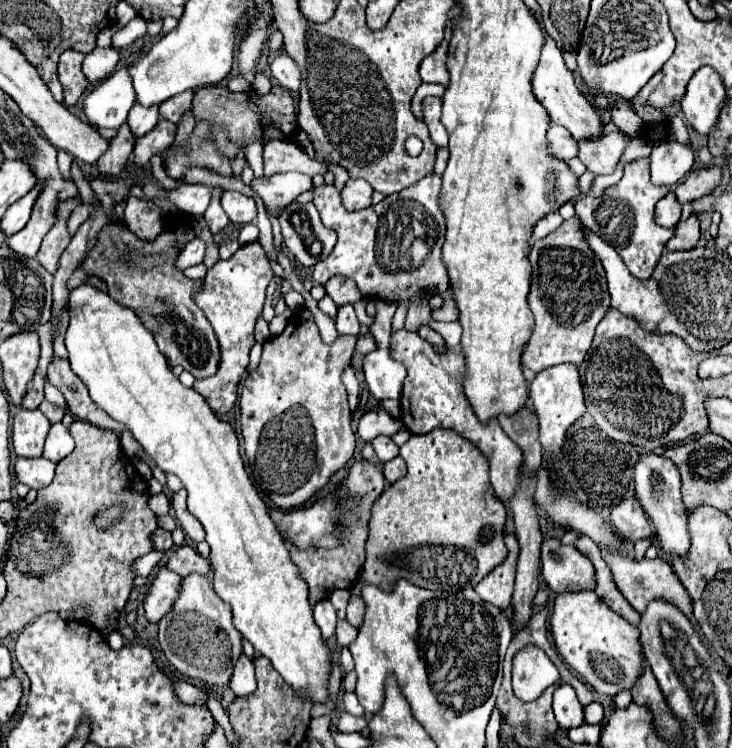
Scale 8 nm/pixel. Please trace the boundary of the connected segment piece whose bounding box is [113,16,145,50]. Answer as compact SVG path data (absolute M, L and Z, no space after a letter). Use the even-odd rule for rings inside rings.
M135 16L121 32L117 32L113 36L113 48L121 50L121 48L133 44L141 36L145 36L145 20L141 16Z

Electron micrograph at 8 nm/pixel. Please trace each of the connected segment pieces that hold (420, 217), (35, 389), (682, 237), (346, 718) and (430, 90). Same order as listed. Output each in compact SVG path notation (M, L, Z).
M429 174L419 180L419 184L387 196L381 204L351 212L341 204L341 196L335 186L315 186L311 202L319 210L321 222L337 232L337 244L325 260L315 264L313 278L317 284L325 284L331 276L341 274L355 280L361 294L367 298L407 302L405 330L417 332L421 326L429 326L445 338L447 346L455 348L461 340L459 322L435 322L429 310L429 298L433 296L429 290L437 288L437 294L449 290L447 272L441 262L445 220L437 204L439 190L441 176Z
M35 376L33 378L33 384L29 386L29 392L25 394L25 398L23 398L23 408L27 408L27 410L35 410L35 408L39 408L39 404L43 402L43 384L45 384L45 380L41 378L41 376Z
M689 216L685 222L677 224L677 234L665 246L665 250L691 250L699 240L699 220L697 216Z
M343 712L341 716L339 716L339 730L341 732L359 732L361 728L365 728L365 720L363 718L357 718L357 716L351 716L351 714L347 714L347 712Z
M423 82L423 84L419 86L419 90L417 90L417 94L415 94L413 106L419 106L421 100L427 98L427 96L441 96L441 94L443 94L443 88L445 88L443 84L427 84L427 82Z

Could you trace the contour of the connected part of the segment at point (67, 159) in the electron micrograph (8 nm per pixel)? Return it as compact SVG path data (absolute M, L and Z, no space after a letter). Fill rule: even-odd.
M60 150L58 151L58 167L62 174L62 177L65 180L72 180L71 174L70 174L70 165L73 161L73 158L65 151Z

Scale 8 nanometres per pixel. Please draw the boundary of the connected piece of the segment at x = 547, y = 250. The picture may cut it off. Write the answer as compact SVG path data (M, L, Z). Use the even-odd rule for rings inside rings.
M579 216L565 220L555 232L537 240L531 248L529 262L533 266L533 278L527 300L535 316L535 328L521 358L523 366L533 372L565 362L579 366L591 348L597 324L611 308L605 270L585 240L585 226Z

